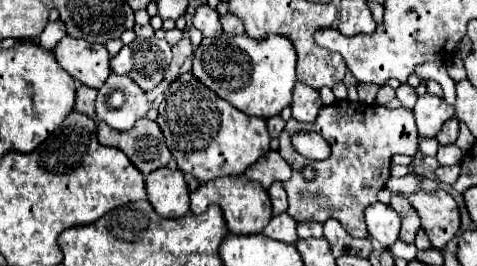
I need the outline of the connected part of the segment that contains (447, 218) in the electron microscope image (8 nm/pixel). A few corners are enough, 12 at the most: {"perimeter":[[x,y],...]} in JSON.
{"perimeter":[[445,190],[407,194],[435,250],[459,232],[459,208]]}

